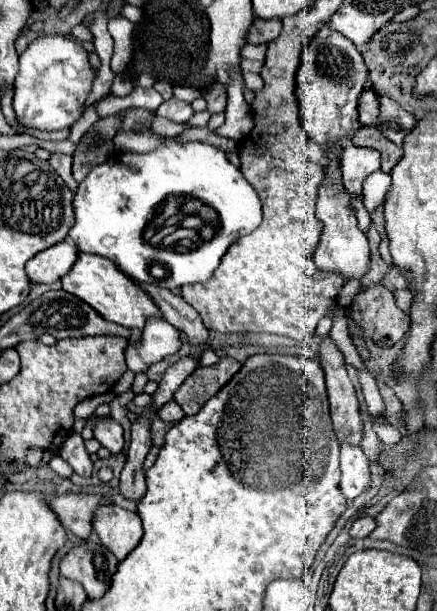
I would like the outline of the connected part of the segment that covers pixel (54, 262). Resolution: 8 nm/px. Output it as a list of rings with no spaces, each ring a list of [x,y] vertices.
[[[60,242],[44,252],[36,254],[26,262],[26,274],[32,284],[52,284],[58,282],[76,262],[76,246],[70,242]]]

